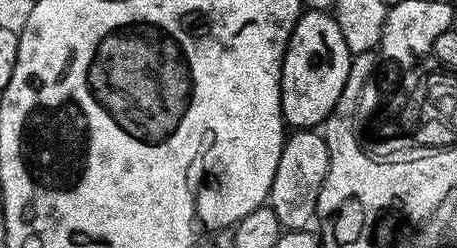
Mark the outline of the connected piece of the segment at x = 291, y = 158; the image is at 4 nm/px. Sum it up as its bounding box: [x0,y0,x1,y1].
[268,130,330,230]

